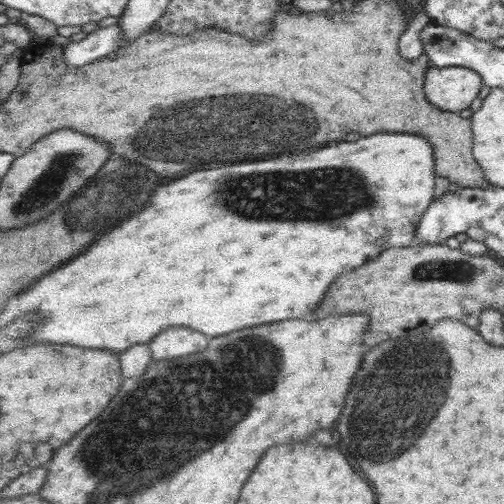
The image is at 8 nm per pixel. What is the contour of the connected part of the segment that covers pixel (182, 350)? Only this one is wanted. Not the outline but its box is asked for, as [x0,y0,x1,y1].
[149,326,209,360]

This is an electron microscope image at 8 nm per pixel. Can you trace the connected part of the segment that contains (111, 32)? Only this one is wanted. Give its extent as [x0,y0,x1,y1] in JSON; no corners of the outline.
[65,23,125,66]

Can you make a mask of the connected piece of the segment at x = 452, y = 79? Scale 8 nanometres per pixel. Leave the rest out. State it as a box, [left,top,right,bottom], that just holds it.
[423,66,483,113]

